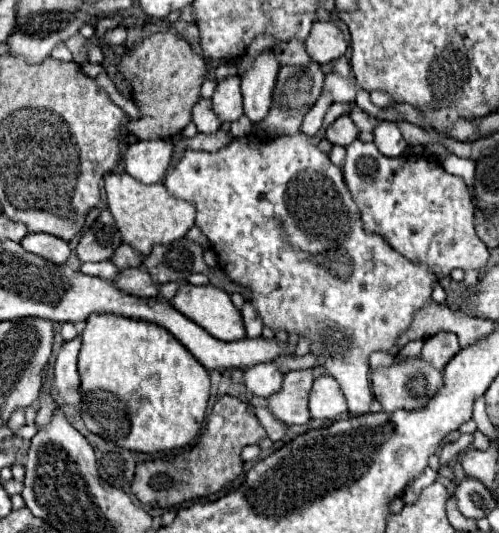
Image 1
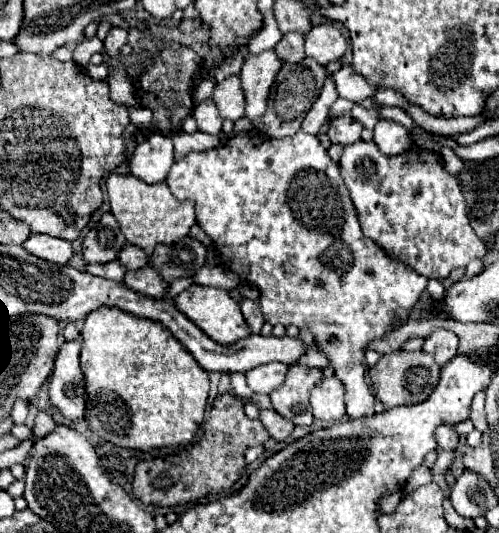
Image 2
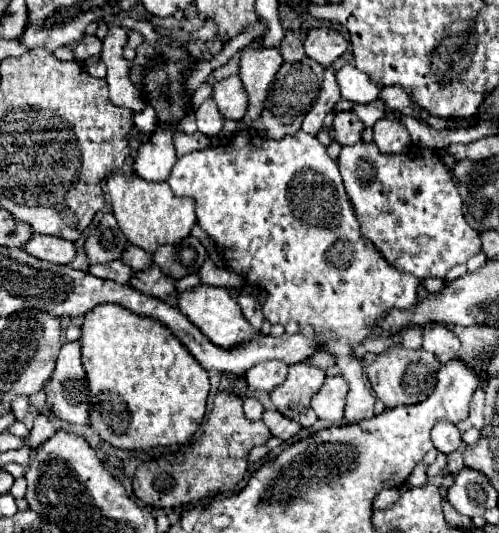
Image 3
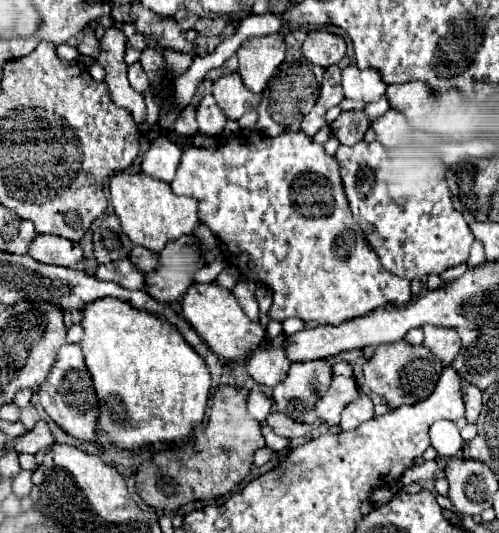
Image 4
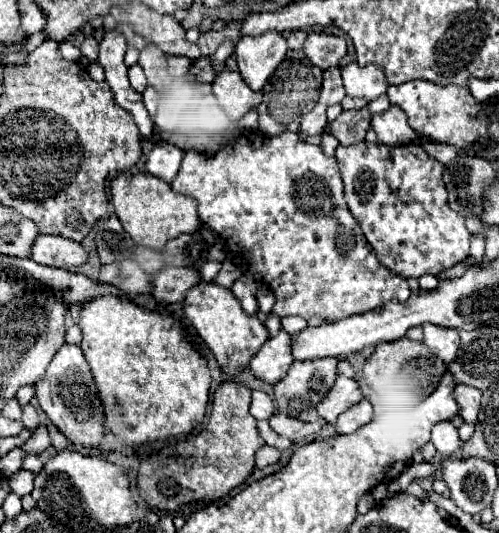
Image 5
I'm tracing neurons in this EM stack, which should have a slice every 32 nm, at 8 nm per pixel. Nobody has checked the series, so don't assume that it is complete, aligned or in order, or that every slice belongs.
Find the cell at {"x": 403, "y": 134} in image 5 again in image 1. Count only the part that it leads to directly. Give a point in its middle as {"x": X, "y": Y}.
{"x": 388, "y": 139}

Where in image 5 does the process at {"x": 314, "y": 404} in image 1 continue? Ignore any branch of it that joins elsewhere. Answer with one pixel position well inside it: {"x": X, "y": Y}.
{"x": 345, "y": 393}

